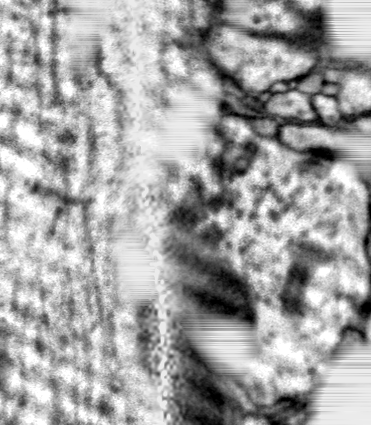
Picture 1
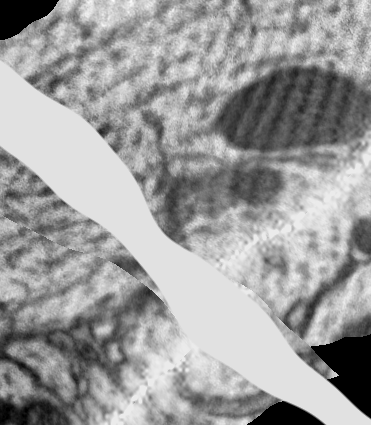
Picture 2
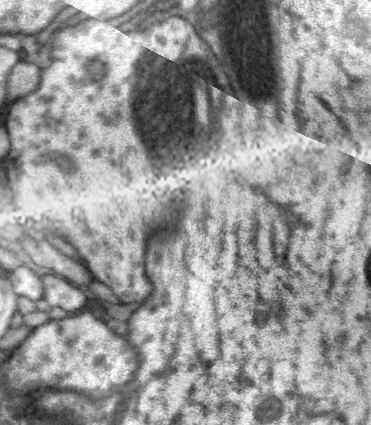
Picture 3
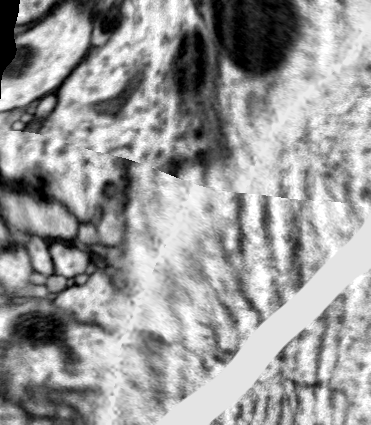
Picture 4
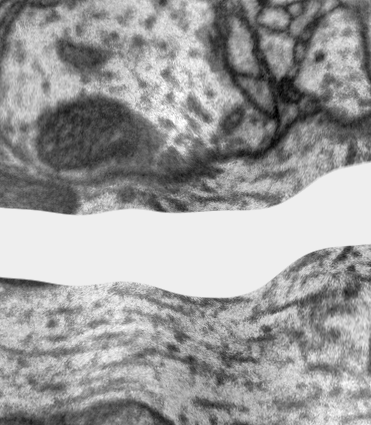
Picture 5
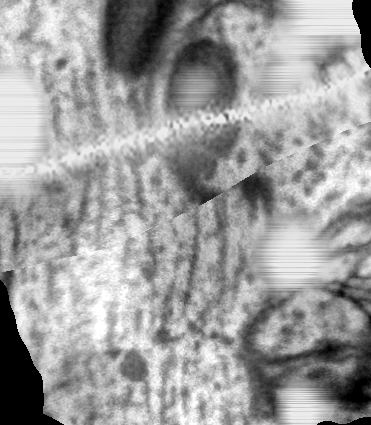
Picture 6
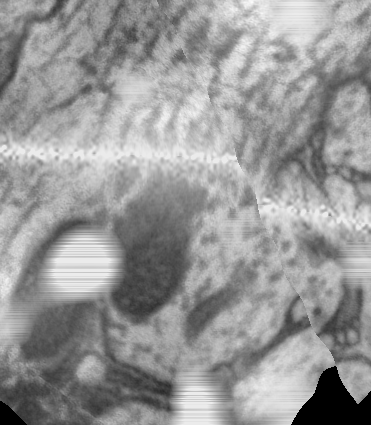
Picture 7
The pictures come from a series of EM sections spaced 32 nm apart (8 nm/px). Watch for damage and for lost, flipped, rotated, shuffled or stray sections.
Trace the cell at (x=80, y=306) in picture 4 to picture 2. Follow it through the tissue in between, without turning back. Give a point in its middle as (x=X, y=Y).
(x=50, y=365)

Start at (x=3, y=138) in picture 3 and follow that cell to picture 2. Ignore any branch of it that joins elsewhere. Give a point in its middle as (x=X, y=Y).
(x=296, y=316)

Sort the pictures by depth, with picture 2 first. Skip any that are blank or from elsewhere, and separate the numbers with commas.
2, 4, 1, 7, 5, 6, 3

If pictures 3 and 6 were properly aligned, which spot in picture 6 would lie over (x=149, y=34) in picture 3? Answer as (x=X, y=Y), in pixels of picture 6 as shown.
(x=265, y=22)

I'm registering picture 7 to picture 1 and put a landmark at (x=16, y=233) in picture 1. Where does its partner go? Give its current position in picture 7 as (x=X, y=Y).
(x=41, y=85)

